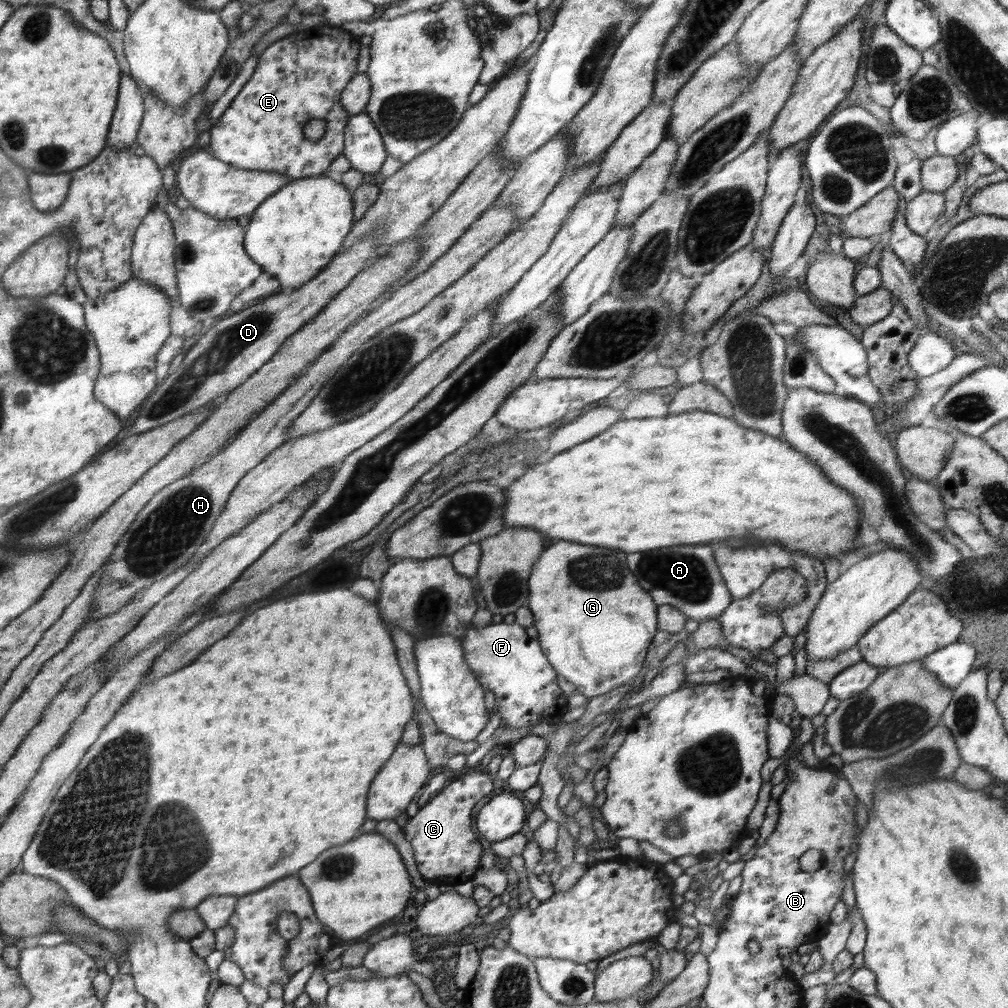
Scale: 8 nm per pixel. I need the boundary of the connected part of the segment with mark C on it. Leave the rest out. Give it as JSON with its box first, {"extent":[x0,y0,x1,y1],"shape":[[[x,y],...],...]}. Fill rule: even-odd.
{"extent":[403,770,494,887],"shape":[[[471,770],[454,778],[450,785],[434,794],[414,817],[409,817],[403,833],[414,849],[414,862],[425,881],[454,887],[472,880],[472,874],[481,865],[482,856],[482,846],[472,830],[472,808],[492,796],[492,790],[494,786],[488,772]]]}

